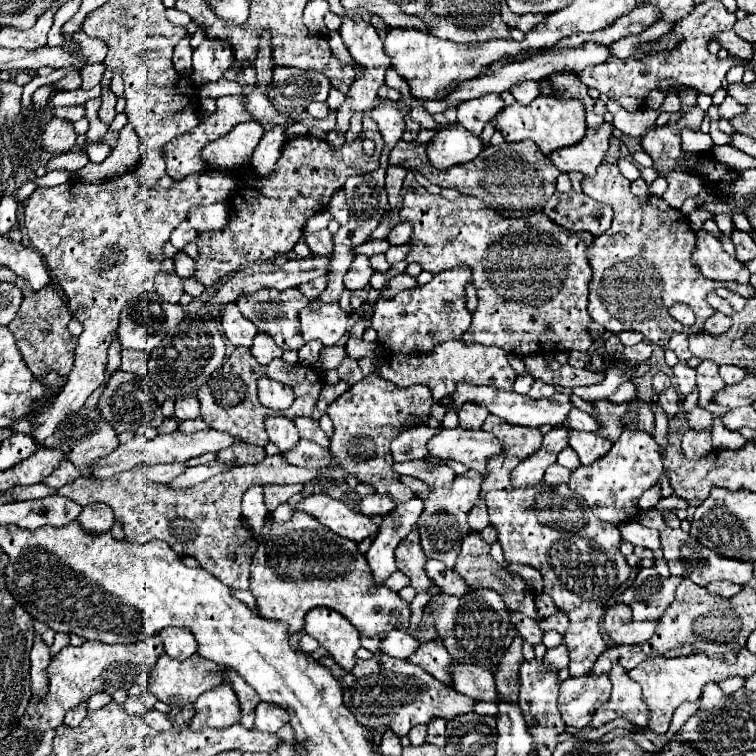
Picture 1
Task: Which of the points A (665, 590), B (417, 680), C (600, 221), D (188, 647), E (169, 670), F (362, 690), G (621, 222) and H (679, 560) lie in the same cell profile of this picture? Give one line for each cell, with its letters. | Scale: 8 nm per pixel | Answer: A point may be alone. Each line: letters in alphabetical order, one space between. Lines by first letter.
A
B F
C
D
E
G
H

